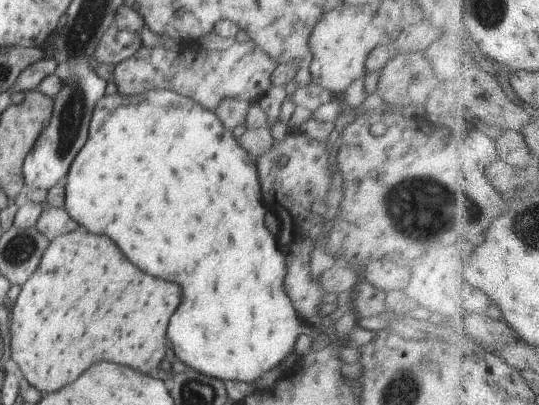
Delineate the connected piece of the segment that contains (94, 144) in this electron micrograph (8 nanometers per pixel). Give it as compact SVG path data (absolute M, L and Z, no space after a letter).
M150 89L148 92L130 96L116 92L112 95L104 94L96 101L86 142L74 157L65 178L63 208L88 232L106 234L108 238L112 238L118 244L118 248L124 252L124 256L138 268L150 272L152 276L158 276L158 278L164 278L182 286L182 302L178 310L174 312L174 316L170 318L168 336L166 336L174 348L174 354L182 362L188 362L190 368L202 372L203 375L208 374L223 381L254 382L256 378L272 370L278 362L282 362L292 352L300 334L311 333L310 327L299 320L288 294L284 292L286 262L284 262L284 254L278 248L276 238L266 228L266 218L264 218L266 210L262 206L260 190L261 184L255 159L241 147L232 132L222 124L213 110L205 109L201 104L190 100L190 97L182 96L170 89Z

